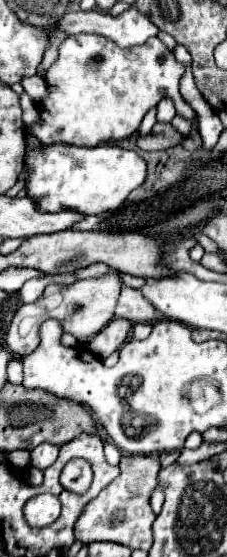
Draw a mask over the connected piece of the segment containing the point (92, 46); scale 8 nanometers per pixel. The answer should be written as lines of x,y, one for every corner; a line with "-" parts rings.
91,33
71,35
61,43
57,61
47,69
45,83
47,83
49,97
39,105
41,121
33,127
27,127
27,131
35,133
35,137
43,145
69,143
77,147
97,147
103,143
113,143
131,137
139,129
147,111
157,107
157,103
165,97
173,101
178,115
185,115
185,119
191,121
195,120
196,112
179,93
179,81
183,73
185,73
185,65
179,63
157,37
149,39
141,47
123,49
111,39
101,35
91,35

